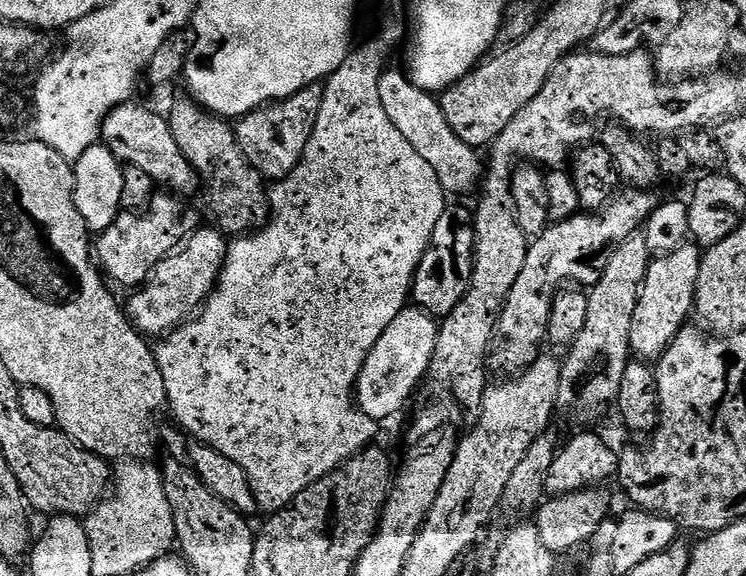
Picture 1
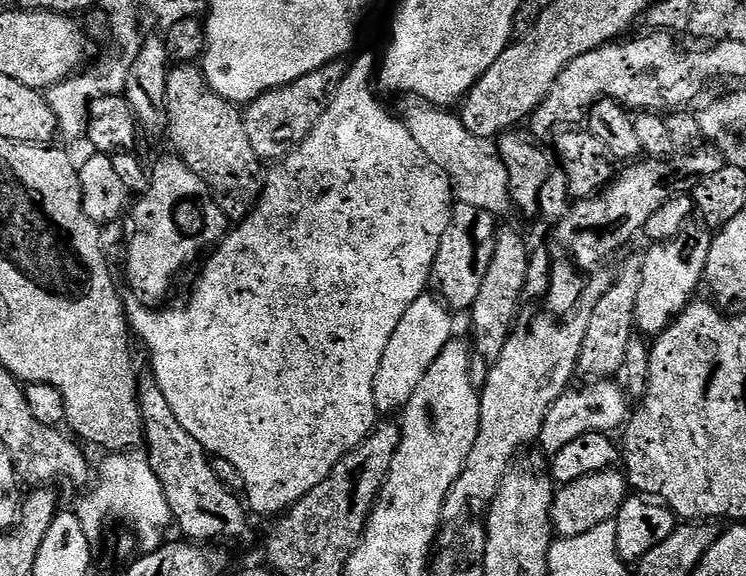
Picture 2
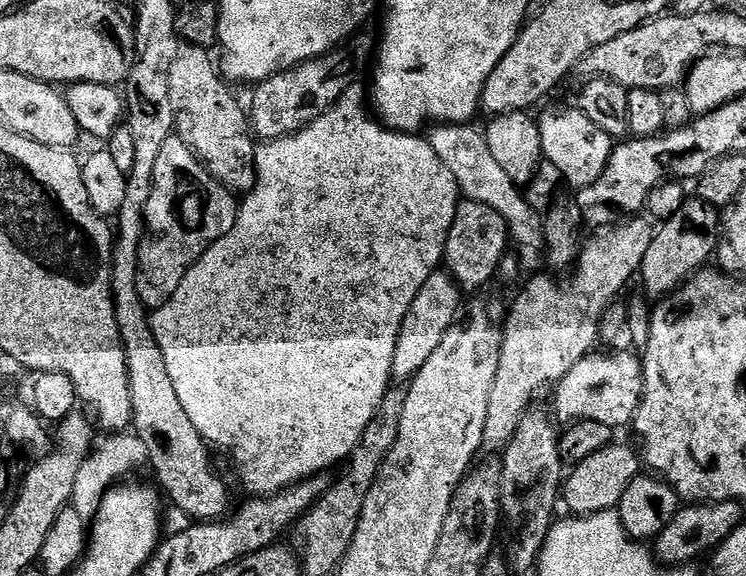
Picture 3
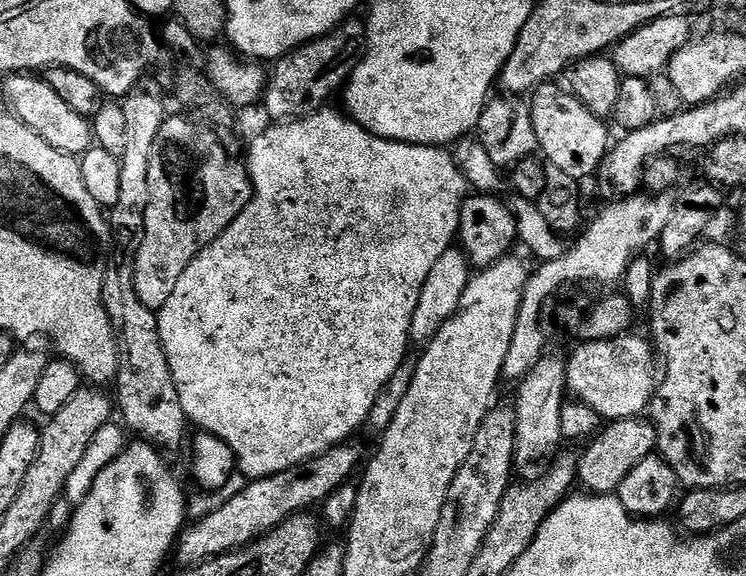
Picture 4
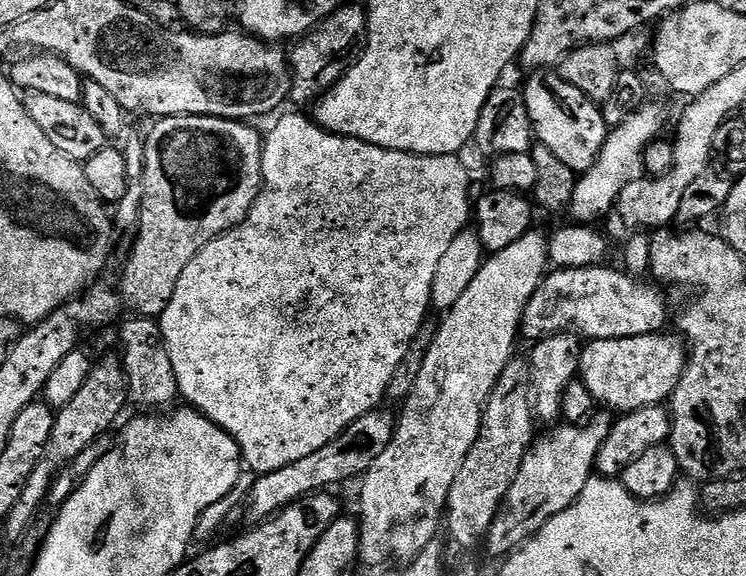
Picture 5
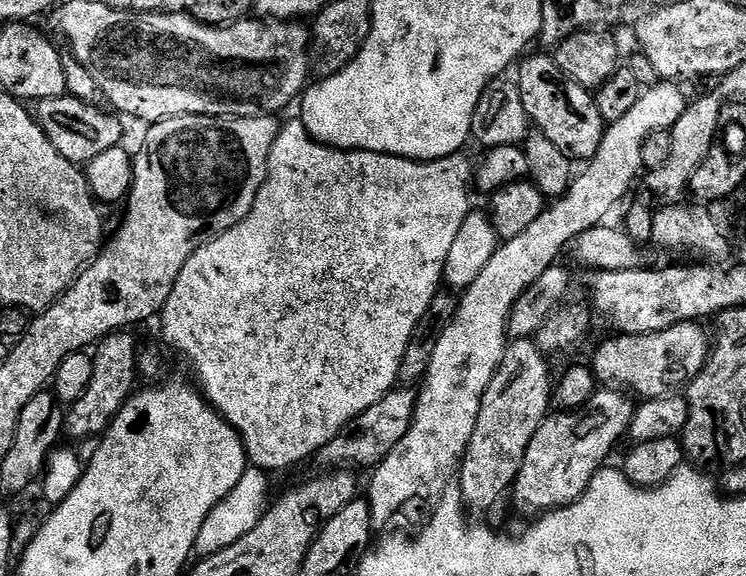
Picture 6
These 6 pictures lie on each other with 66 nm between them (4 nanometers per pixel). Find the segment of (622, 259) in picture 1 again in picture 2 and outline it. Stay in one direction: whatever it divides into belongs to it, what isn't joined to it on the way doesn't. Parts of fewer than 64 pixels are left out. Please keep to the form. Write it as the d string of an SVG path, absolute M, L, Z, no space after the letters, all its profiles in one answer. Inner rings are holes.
M628 260L624 269L615 273L612 285L598 298L598 306L590 314L590 322L586 326L586 338L582 338L579 371L589 372L592 378L612 378L621 371L626 358L627 346L636 323L636 303L638 302L638 286L642 286L640 260Z

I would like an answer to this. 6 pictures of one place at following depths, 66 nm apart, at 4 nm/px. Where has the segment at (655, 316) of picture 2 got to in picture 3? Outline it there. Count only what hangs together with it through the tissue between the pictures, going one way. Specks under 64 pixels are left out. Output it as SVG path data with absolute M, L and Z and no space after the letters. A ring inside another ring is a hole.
M686 198L677 212L659 225L661 228L653 235L650 250L646 250L646 258L642 258L638 273L639 279L644 279L643 291L649 297L663 298L675 292L689 276L703 269L711 261L708 260L711 256L713 259L718 248L716 214L717 209L704 200Z

